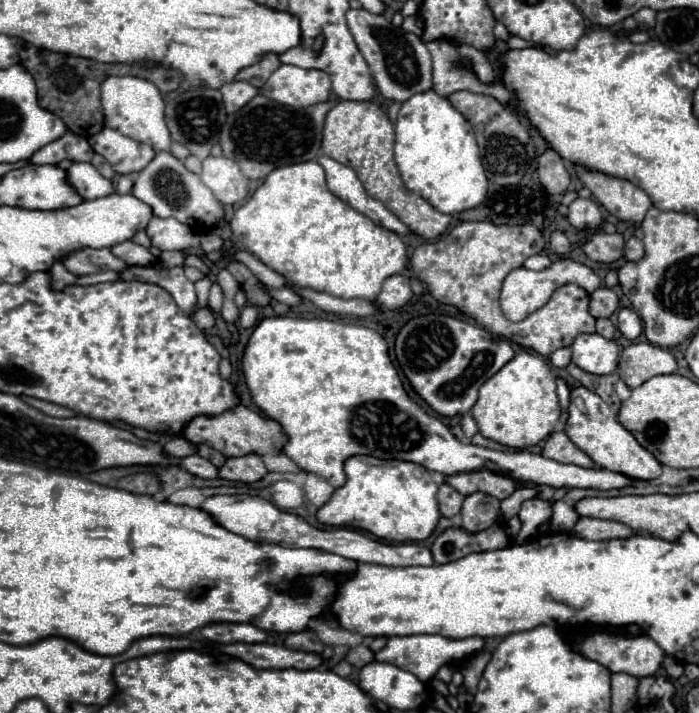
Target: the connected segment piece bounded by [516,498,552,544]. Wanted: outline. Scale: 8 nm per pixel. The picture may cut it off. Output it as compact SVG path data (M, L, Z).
M538 498L526 500L522 504L522 508L520 508L520 512L518 512L518 518L522 522L522 530L520 530L518 538L516 538L516 542L524 544L524 542L528 542L530 536L536 534L536 530L538 530L538 526L542 522L552 518L552 506L550 506L550 502L538 500Z

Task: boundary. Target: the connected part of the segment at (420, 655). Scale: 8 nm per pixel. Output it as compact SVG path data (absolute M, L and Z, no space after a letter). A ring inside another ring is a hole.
M418 634L418 636L392 636L388 638L388 644L374 654L376 662L392 662L394 666L400 666L402 670L408 670L416 674L422 682L428 682L434 678L440 666L452 662L452 660L462 660L464 656L470 656L474 652L480 652L484 648L484 638L464 638L464 640L452 640L444 638L438 634Z

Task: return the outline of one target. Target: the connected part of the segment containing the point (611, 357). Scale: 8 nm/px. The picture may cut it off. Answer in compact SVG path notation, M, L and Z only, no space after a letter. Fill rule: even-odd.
M580 334L572 344L572 362L590 374L610 374L616 370L618 346L600 334Z

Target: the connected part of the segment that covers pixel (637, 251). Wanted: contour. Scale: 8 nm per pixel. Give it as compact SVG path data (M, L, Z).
M632 236L632 238L626 242L624 256L626 256L626 260L640 260L640 258L644 256L644 244L642 244L642 240L638 240L636 236Z

